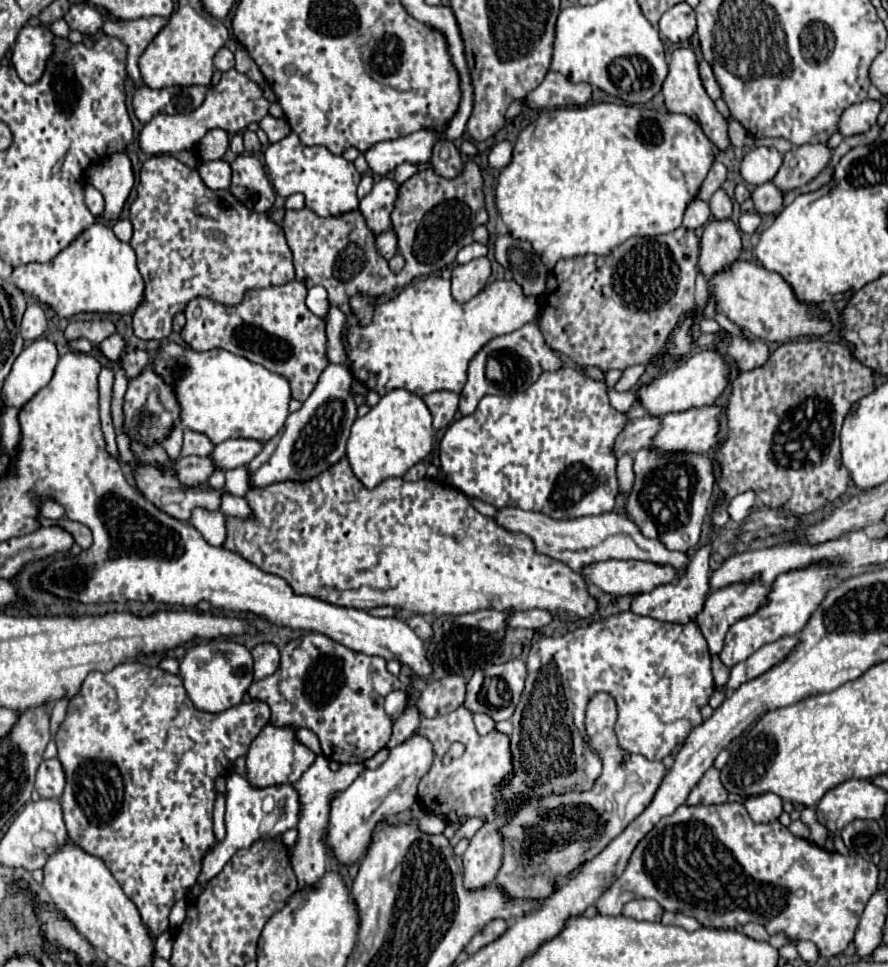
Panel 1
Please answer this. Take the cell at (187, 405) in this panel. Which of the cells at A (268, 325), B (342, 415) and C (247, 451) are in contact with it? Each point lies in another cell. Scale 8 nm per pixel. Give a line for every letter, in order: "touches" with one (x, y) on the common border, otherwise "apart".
A: touches (249, 361)
B: touches (279, 430)
C: touches (240, 437)

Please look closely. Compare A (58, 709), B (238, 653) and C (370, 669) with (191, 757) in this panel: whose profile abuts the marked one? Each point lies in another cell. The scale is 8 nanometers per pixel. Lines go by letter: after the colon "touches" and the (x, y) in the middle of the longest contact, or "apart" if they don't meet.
A: touches (63, 718)
B: touches (202, 709)
C: touches (266, 704)

